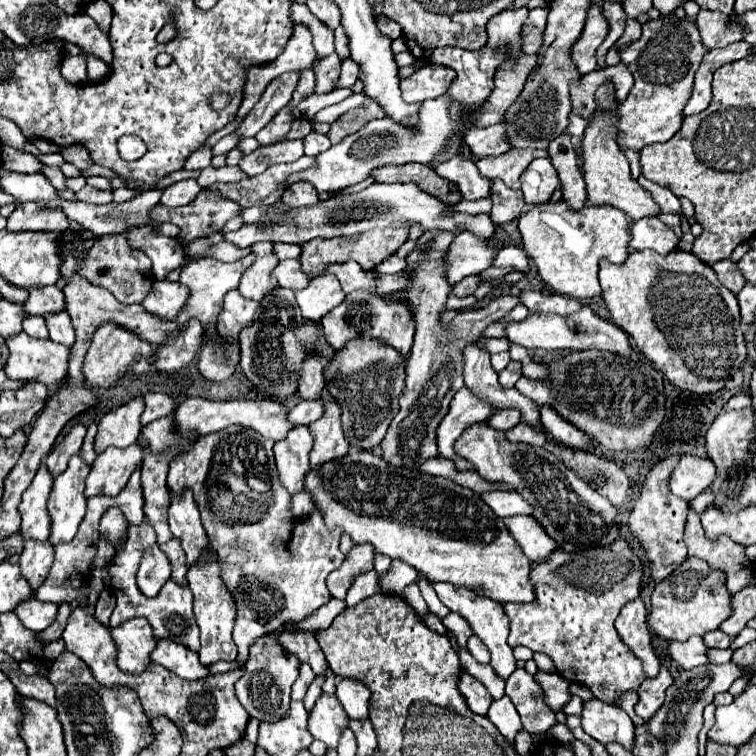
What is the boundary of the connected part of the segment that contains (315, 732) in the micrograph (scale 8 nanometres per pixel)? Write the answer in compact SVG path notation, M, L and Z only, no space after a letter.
M322 695L308 719L308 727L314 739L326 743L328 749L336 749L342 731L348 727L348 717L336 697Z

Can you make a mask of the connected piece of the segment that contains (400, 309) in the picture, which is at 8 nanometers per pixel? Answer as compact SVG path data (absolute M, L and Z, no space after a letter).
M354 291L346 295L346 299L330 313L326 313L326 317L322 317L320 323L326 335L326 341L336 351L344 349L344 345L356 337L376 337L386 345L394 347L400 353L400 357L406 359L414 341L414 319L410 309L404 303L386 303L384 297L368 291Z

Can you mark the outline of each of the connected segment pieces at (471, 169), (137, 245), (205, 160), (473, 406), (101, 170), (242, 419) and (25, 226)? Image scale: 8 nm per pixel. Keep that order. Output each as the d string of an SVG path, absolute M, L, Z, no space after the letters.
M458 151L452 157L452 161L444 161L440 165L436 165L434 171L440 177L456 183L462 197L468 201L476 201L476 199L490 195L490 181L478 173L472 159L462 157L462 151Z
M152 225L130 229L128 239L130 245L134 245L134 249L142 249L152 259L152 271L158 281L166 279L166 275L178 269L186 259L184 245L172 237L152 235Z
M200 147L198 151L194 151L188 159L186 159L186 165L184 169L206 169L210 165L210 147Z
M462 387L450 401L450 409L442 419L442 423L438 425L438 431L436 431L438 457L454 461L454 467L458 471L474 469L464 457L458 457L458 453L454 453L454 441L462 435L466 427L486 421L486 417L490 415L490 409L492 405L474 397L468 387Z
M94 164L92 167L89 167L88 169L82 170L82 173L83 173L85 178L88 178L91 176L103 176L103 177L106 177L108 179L120 178L119 175L117 175L111 169L106 168L104 166L100 166L98 164Z
M190 397L182 405L178 405L178 409L174 411L174 433L178 437L208 435L208 433L220 431L228 425L242 425L242 427L250 427L250 429L258 431L260 435L264 435L268 439L278 441L278 439L284 439L292 427L286 421L286 413L288 413L288 409L276 401L224 401L224 403L216 403L216 401L208 401L208 399L200 399L200 397Z
M20 203L14 213L8 217L8 231L64 231L68 229L66 215L56 207L40 207L36 203Z

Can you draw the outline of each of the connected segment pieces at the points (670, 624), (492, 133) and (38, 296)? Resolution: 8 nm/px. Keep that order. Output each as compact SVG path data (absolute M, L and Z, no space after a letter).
M686 559L678 571L662 579L652 593L652 609L648 615L648 629L666 641L686 641L692 635L704 635L720 627L730 615L730 591L726 589L726 575L710 569L700 559Z
M504 123L468 129L464 135L464 141L470 145L476 159L482 159L488 155L500 155L510 149L510 141L506 141Z
M56 285L42 287L42 289L30 289L30 297L24 303L24 309L28 315L46 315L46 313L60 313L66 309L66 303L62 299L62 291Z

